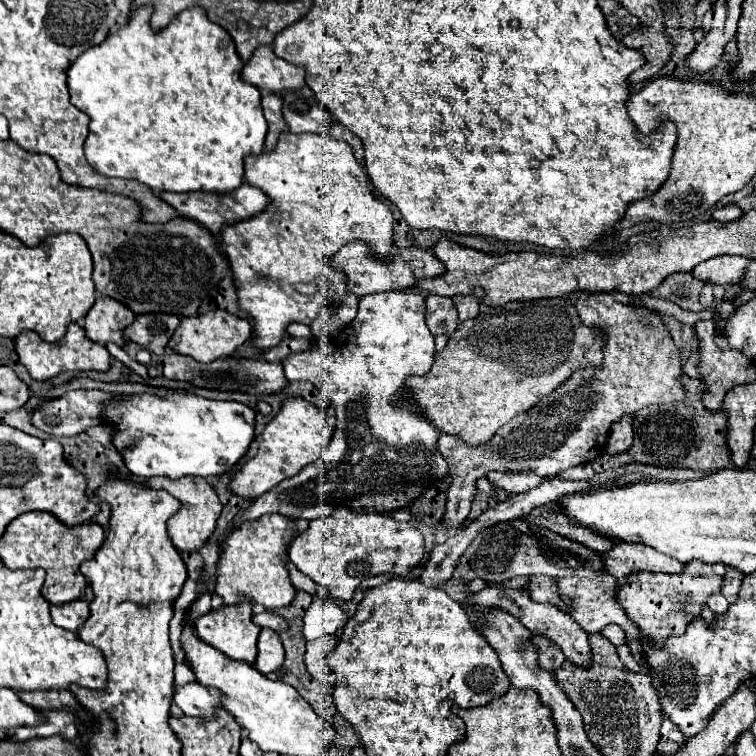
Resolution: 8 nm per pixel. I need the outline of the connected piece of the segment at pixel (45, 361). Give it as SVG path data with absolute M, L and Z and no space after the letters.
M70 324L66 330L66 336L54 344L44 342L36 332L30 332L30 330L22 332L14 342L16 342L16 352L20 362L26 366L32 380L38 380L38 382L52 380L62 372L88 372L88 370L108 372L110 370L110 352L104 346L96 346L96 342L88 340L84 330L78 324Z

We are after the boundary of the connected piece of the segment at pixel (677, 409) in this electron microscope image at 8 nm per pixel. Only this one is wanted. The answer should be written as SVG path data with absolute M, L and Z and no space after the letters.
M684 378L686 386L686 398L678 404L652 404L636 412L634 420L634 444L630 450L622 454L600 454L592 462L594 472L602 472L604 468L624 466L628 462L642 462L642 464L654 464L654 466L682 466L682 468L694 468L694 470L720 470L730 466L730 450L726 446L726 414L724 410L712 412L702 404L704 396L704 382Z

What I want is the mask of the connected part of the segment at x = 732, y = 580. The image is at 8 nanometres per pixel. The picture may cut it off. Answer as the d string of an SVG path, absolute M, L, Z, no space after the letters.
M734 570L734 574L726 574L724 576L724 584L722 584L722 594L724 598L732 604L736 598L738 598L738 588L740 588L740 582L742 582L744 574L740 574L738 570Z

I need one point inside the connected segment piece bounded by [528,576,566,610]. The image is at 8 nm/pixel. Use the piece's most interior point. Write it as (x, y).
(542, 588)

